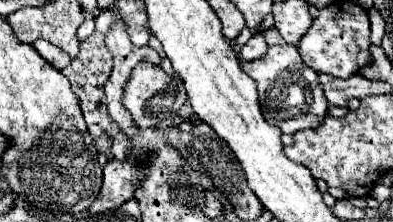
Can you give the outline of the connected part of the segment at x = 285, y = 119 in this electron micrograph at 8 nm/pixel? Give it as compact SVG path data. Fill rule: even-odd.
M277 28L265 32L269 50L263 58L243 62L243 72L257 82L261 112L269 124L277 126L283 134L295 134L305 128L317 128L327 112L327 98L323 96L317 72L301 62L297 46L287 44Z

